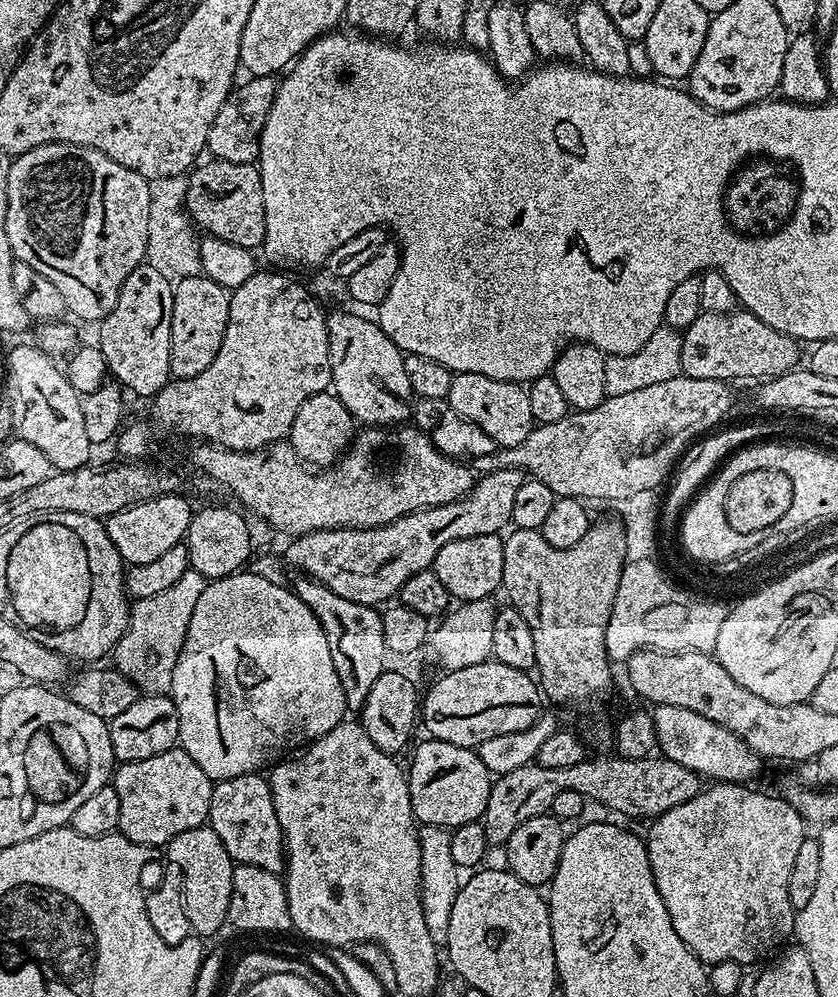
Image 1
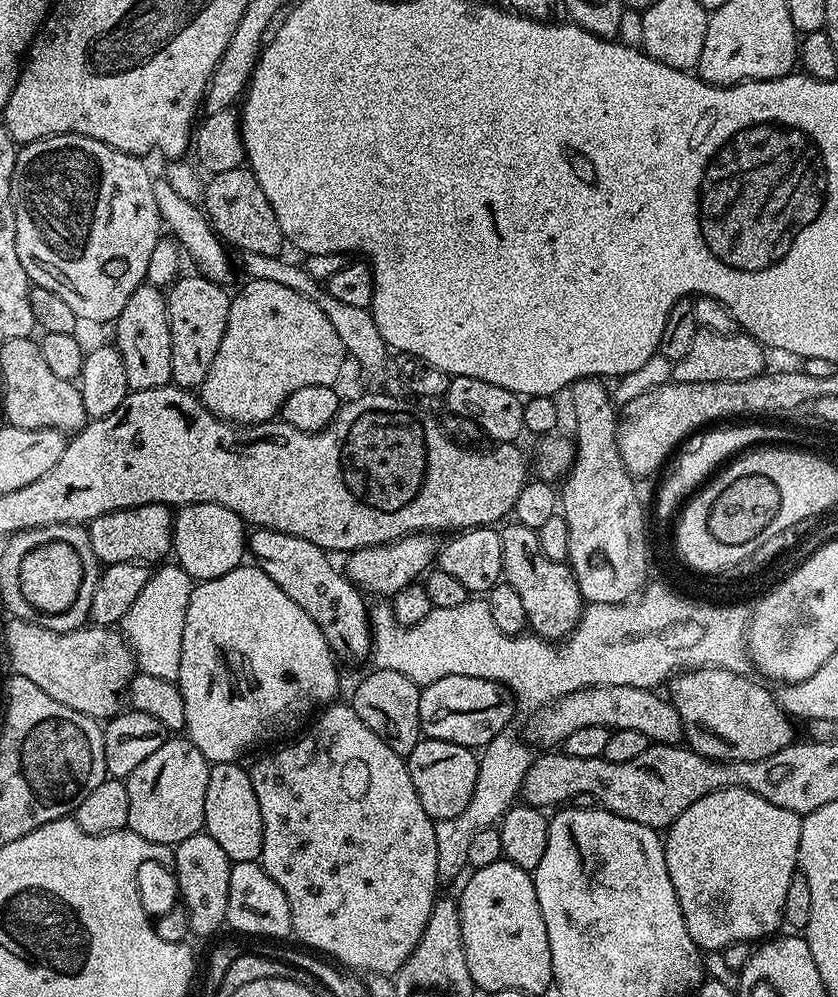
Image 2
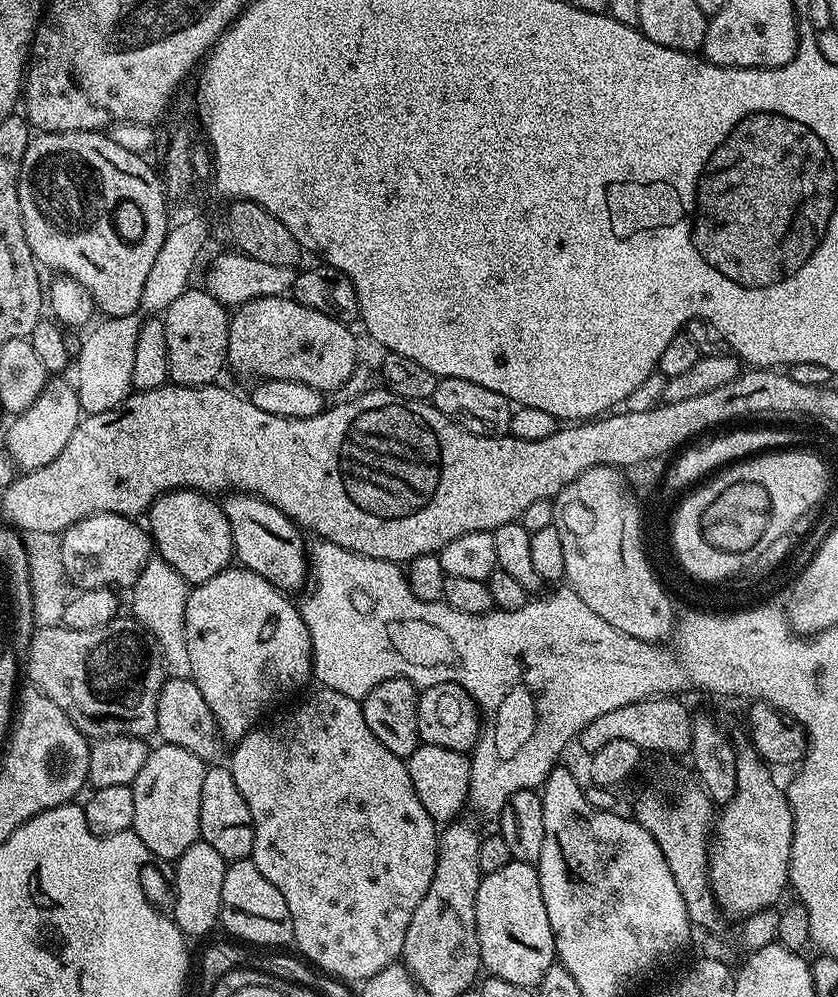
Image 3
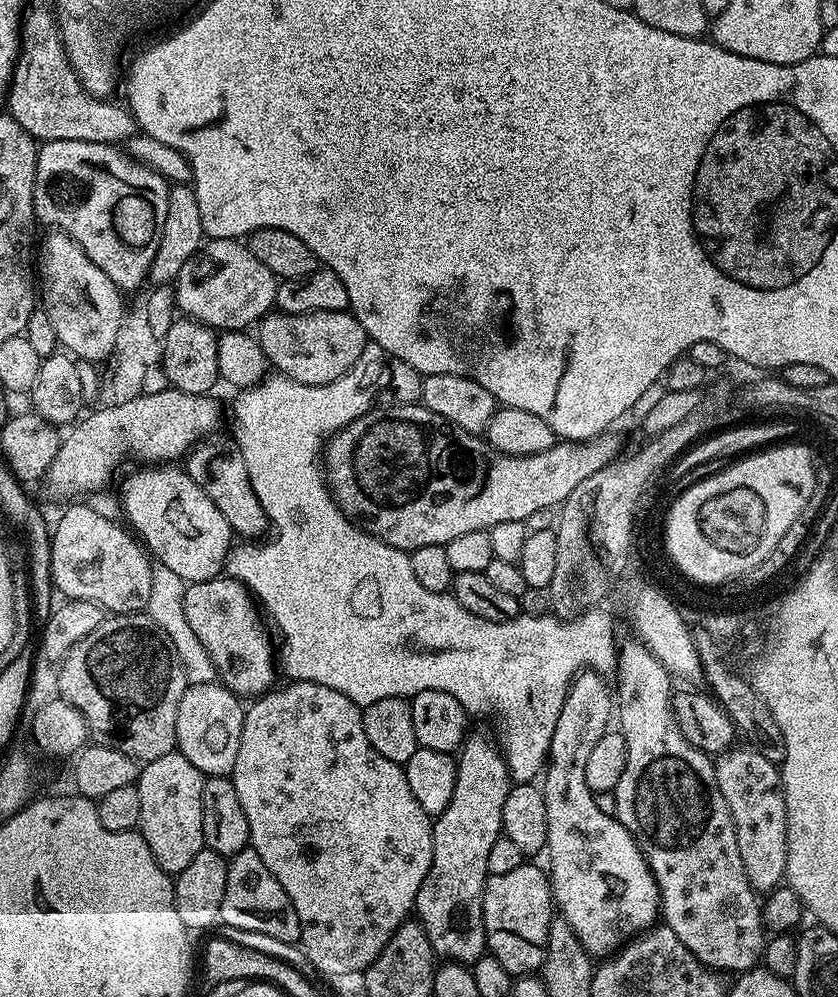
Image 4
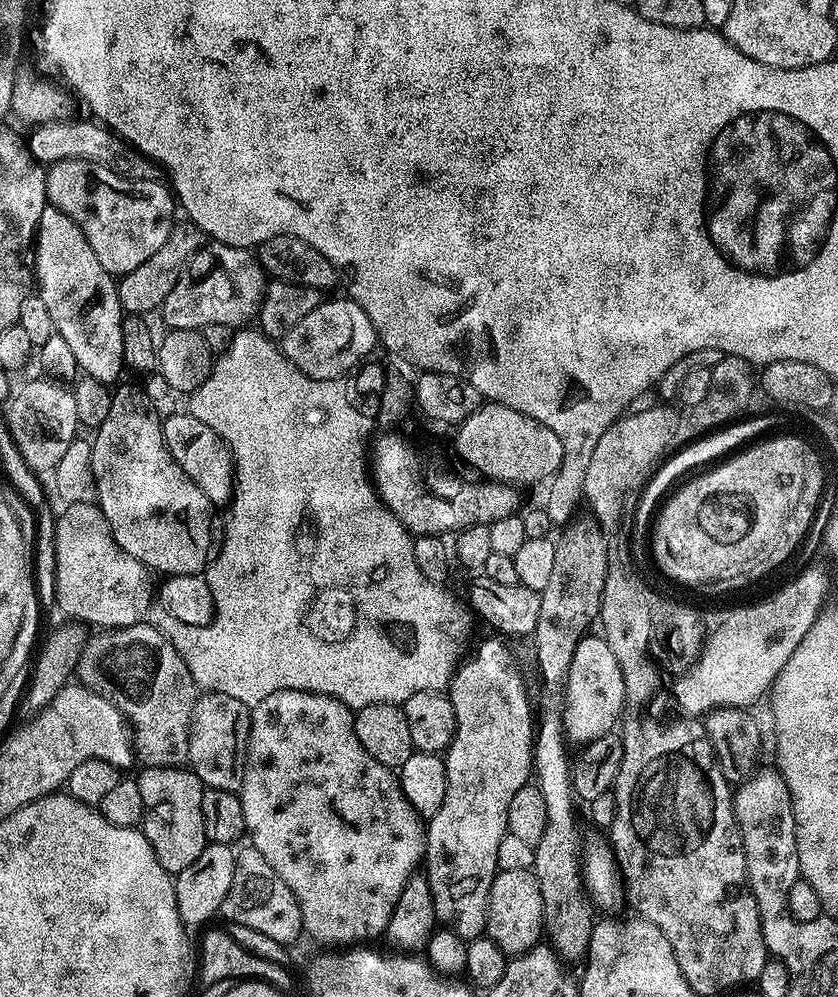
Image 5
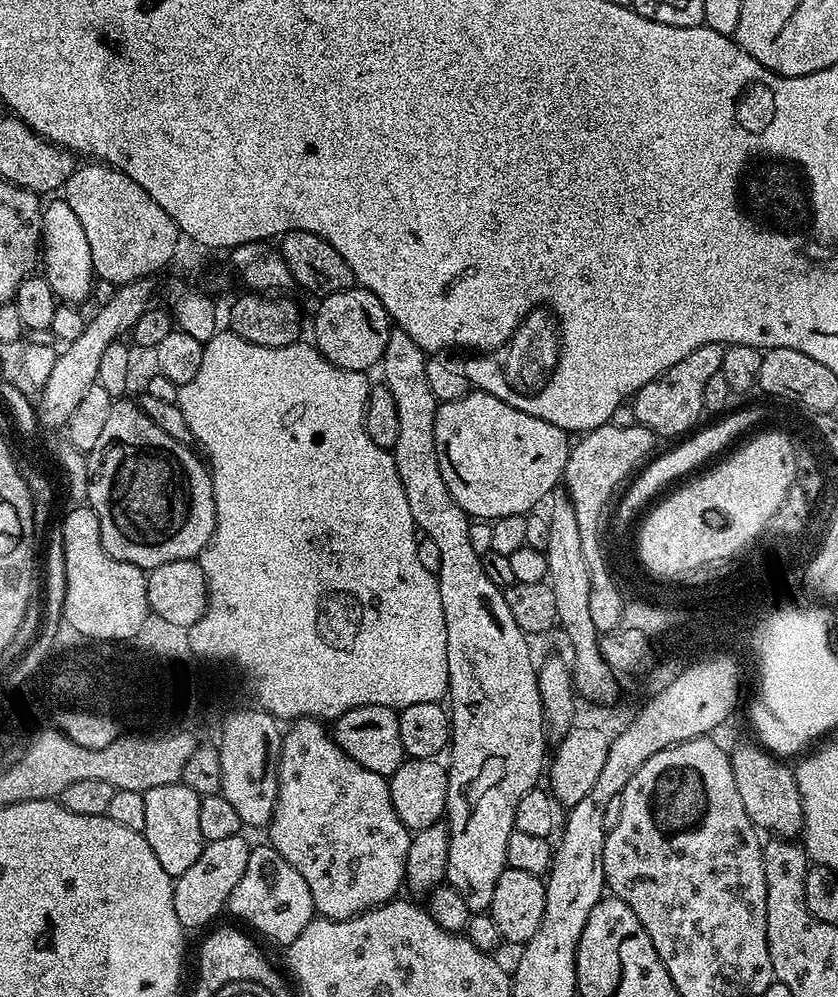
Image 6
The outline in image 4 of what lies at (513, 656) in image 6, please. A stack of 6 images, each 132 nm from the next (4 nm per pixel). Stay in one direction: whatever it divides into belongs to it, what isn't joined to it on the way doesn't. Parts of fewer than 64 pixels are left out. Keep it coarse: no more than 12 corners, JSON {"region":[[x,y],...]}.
{"region":[[469,735],[414,909],[433,953],[485,955],[486,858],[513,783]]}

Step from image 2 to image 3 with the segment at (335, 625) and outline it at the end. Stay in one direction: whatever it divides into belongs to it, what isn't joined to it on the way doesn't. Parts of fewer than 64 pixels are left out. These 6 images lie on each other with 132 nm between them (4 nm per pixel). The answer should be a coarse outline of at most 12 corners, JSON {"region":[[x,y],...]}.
{"region":[[261,496],[222,507],[235,559],[292,594],[310,564],[301,529]]}

